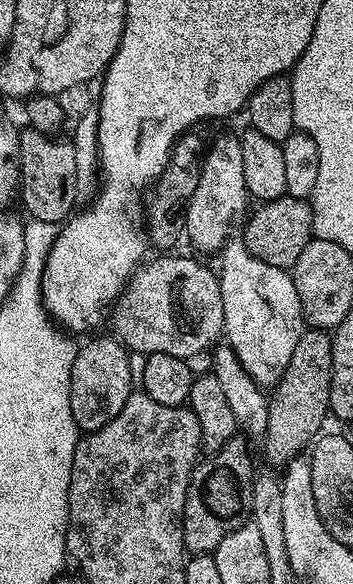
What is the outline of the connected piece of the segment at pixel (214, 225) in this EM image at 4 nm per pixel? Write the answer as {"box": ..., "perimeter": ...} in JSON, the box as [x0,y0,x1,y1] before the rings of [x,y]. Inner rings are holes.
{"box":[185,135,249,253],"perimeter":[[[238,135],[219,136],[212,144],[210,141],[202,157],[199,181],[185,209],[185,236],[191,239],[196,248],[194,251],[218,253],[232,235],[231,227],[239,219],[244,219],[247,203],[249,197],[245,186],[245,166],[241,166],[241,139]]]}

